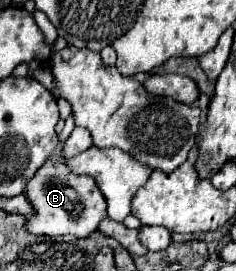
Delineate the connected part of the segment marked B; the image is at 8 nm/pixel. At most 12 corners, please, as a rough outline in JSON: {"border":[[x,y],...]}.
{"border":[[59,146],[25,188],[31,234],[89,236],[107,202],[89,176],[61,166]]}

